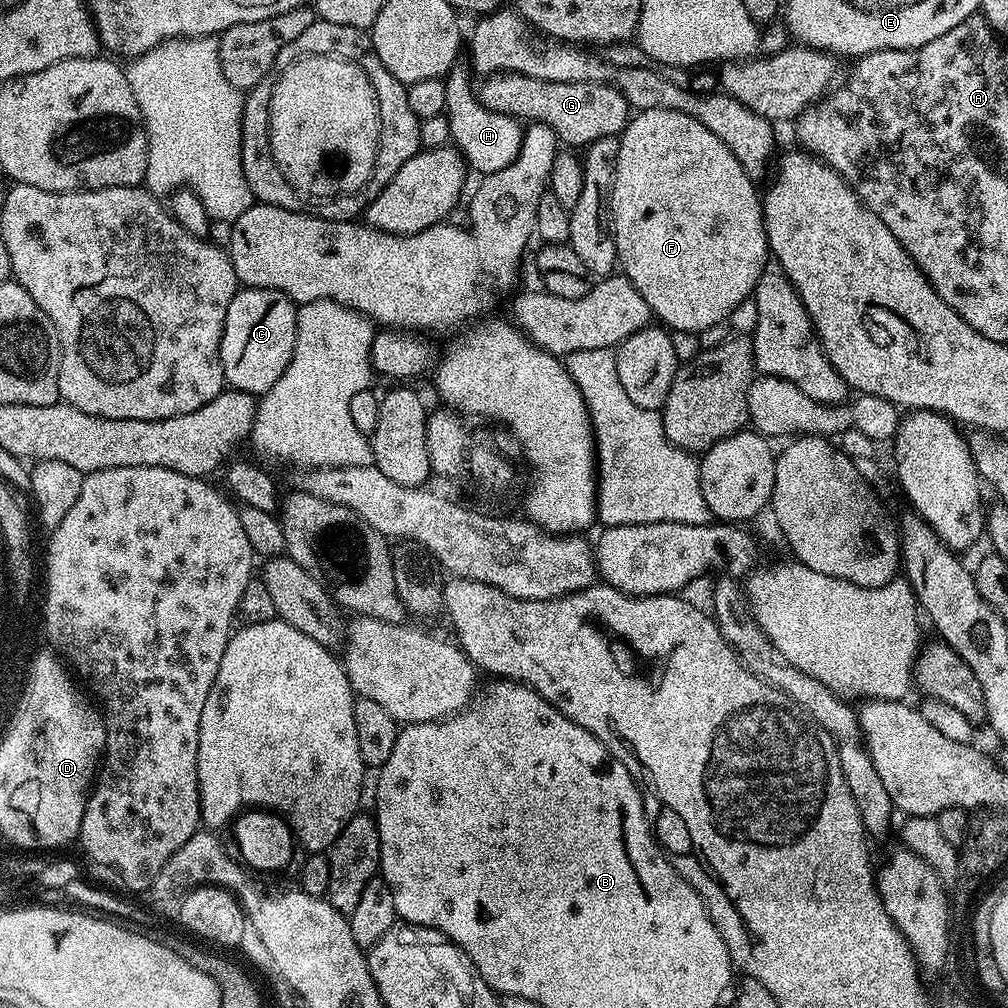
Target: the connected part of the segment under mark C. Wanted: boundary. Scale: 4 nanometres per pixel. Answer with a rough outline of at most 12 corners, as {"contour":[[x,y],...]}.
{"contour":[[241,287],[226,310],[224,379],[263,394],[296,345],[297,303]]}

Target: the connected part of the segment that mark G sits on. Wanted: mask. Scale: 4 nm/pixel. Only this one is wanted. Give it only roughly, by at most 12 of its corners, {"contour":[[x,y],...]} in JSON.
{"contour":[[498,72],[482,107],[550,126],[572,150],[619,136],[626,98],[608,82]]}

